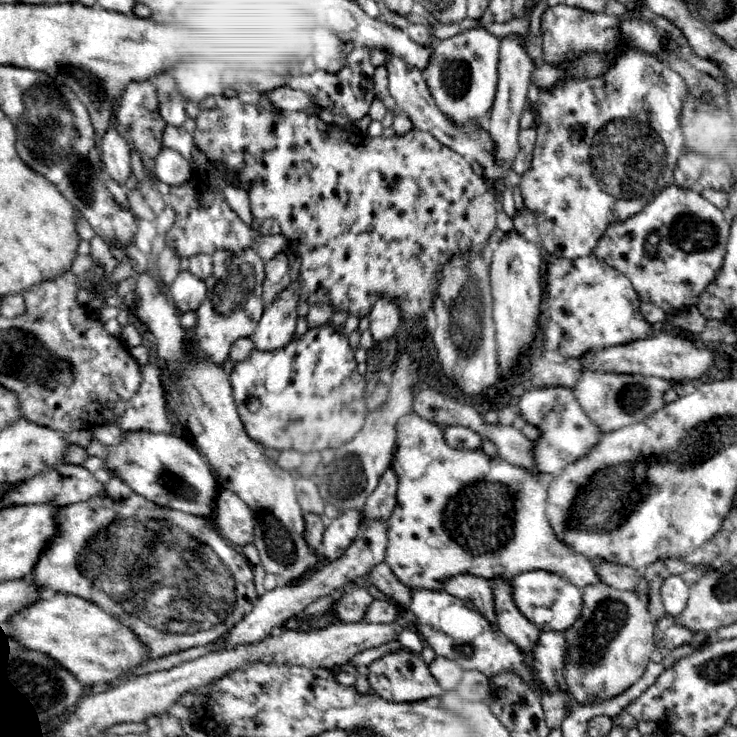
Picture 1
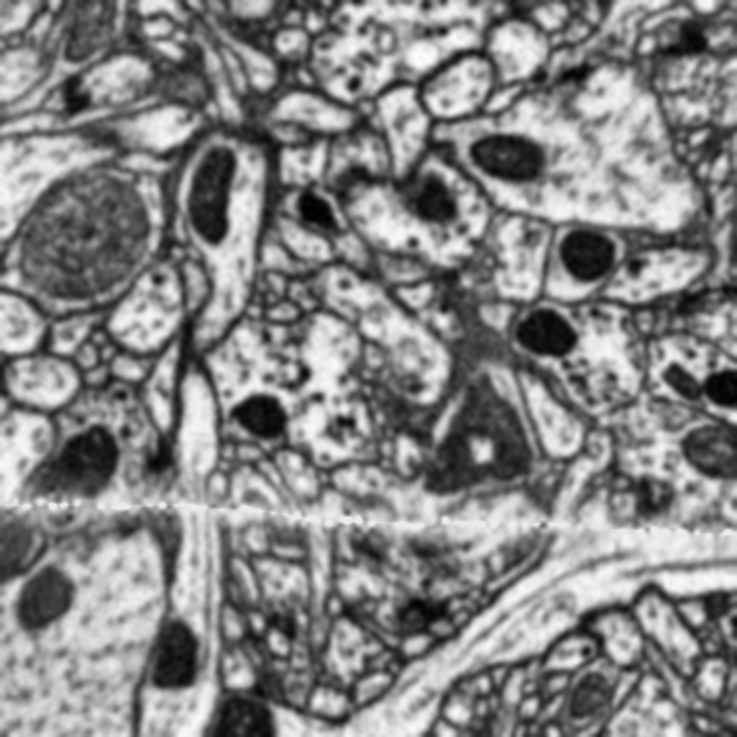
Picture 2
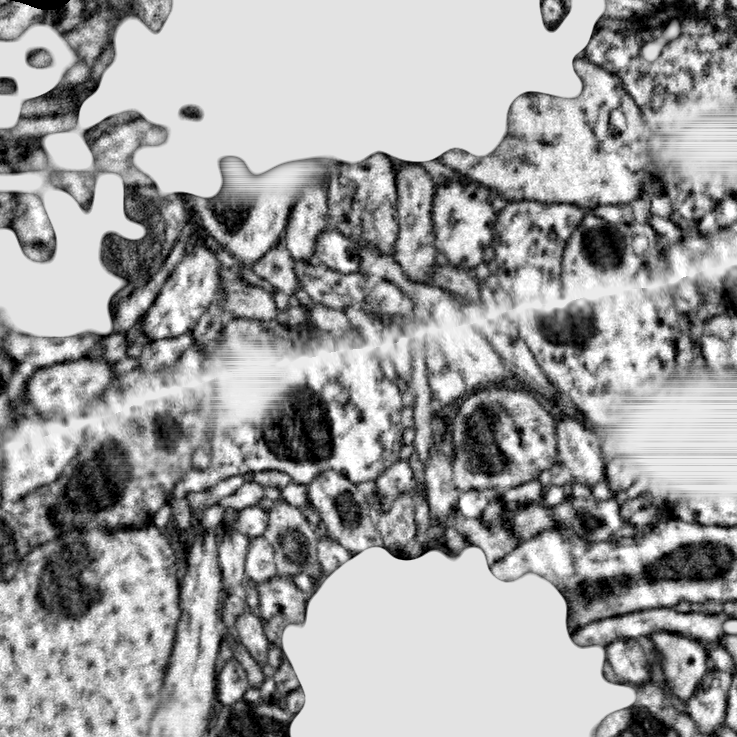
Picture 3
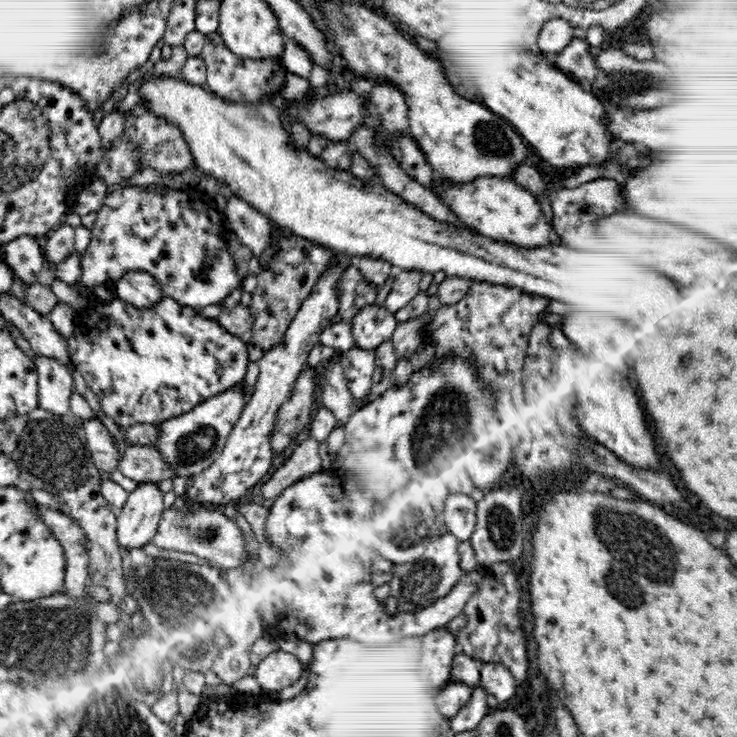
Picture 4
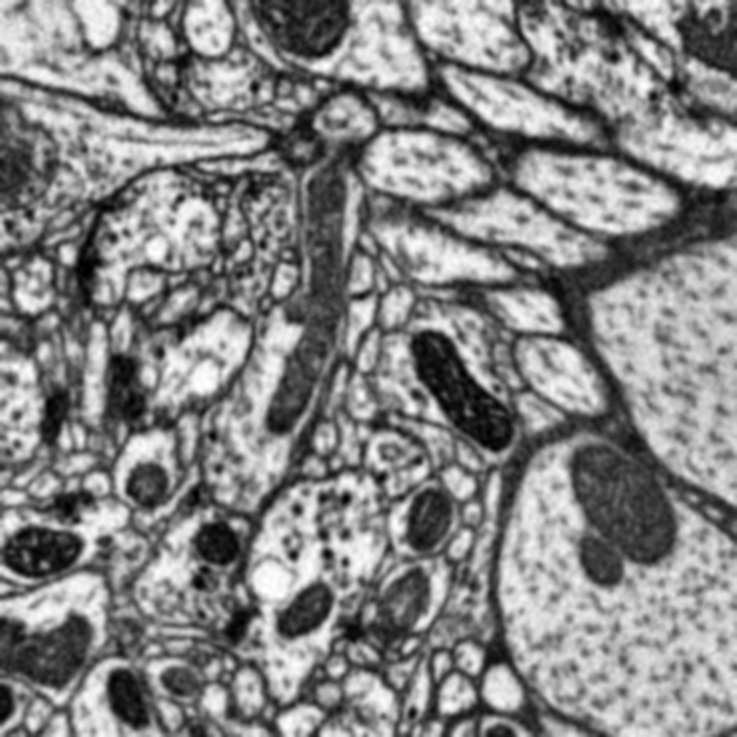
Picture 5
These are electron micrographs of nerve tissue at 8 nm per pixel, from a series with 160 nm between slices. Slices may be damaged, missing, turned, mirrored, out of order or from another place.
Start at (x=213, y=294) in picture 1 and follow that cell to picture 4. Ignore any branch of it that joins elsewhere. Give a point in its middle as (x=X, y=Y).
(x=417, y=585)

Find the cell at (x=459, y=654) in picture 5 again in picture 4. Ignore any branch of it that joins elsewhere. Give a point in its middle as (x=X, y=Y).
(x=495, y=679)

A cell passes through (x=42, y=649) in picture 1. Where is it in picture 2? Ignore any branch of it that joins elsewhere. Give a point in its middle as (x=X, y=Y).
(x=7, y=179)

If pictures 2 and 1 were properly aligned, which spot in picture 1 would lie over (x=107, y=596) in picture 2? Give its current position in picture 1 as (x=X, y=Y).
(x=40, y=250)

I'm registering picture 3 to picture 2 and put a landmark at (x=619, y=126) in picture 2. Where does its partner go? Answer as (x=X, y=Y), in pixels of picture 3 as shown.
(x=606, y=120)

